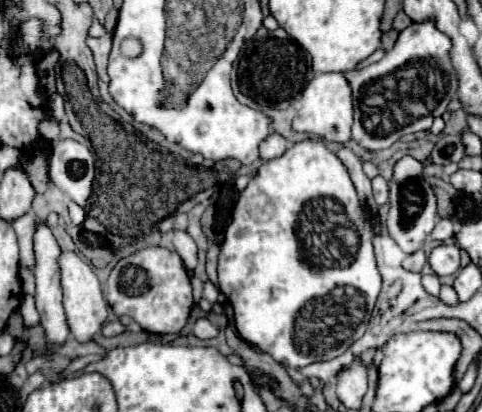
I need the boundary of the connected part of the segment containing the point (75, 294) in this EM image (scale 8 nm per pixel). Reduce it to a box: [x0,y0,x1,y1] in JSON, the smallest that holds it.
[59,251,107,343]

